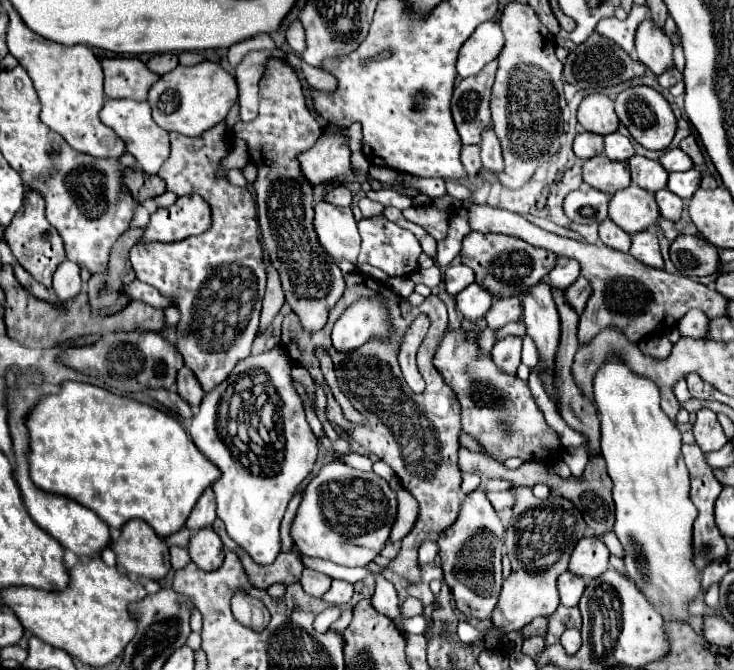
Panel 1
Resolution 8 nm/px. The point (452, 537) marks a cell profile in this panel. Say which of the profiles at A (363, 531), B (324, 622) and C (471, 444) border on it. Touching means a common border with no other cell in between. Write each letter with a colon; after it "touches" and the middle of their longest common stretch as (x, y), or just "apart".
A: apart
B: apart
C: apart

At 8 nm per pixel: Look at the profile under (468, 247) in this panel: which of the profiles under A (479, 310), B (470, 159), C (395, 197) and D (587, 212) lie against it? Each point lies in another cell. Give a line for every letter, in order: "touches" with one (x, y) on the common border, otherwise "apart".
A: touches (484, 289)
B: apart
C: apart
D: apart

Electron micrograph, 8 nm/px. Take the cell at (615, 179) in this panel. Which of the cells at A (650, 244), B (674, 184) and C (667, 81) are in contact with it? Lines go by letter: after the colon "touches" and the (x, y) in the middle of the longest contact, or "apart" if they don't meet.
A: apart
B: apart
C: apart

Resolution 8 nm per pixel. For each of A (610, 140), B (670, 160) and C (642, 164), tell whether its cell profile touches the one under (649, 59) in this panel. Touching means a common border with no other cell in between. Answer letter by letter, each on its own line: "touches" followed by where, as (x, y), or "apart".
A: apart
B: apart
C: apart

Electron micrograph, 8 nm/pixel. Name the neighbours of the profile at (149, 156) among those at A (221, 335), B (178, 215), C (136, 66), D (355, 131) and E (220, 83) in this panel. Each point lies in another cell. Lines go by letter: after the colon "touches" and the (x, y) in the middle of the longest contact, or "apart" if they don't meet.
A: touches (169, 152)
B: apart
C: touches (126, 98)
D: apart
E: touches (154, 120)

